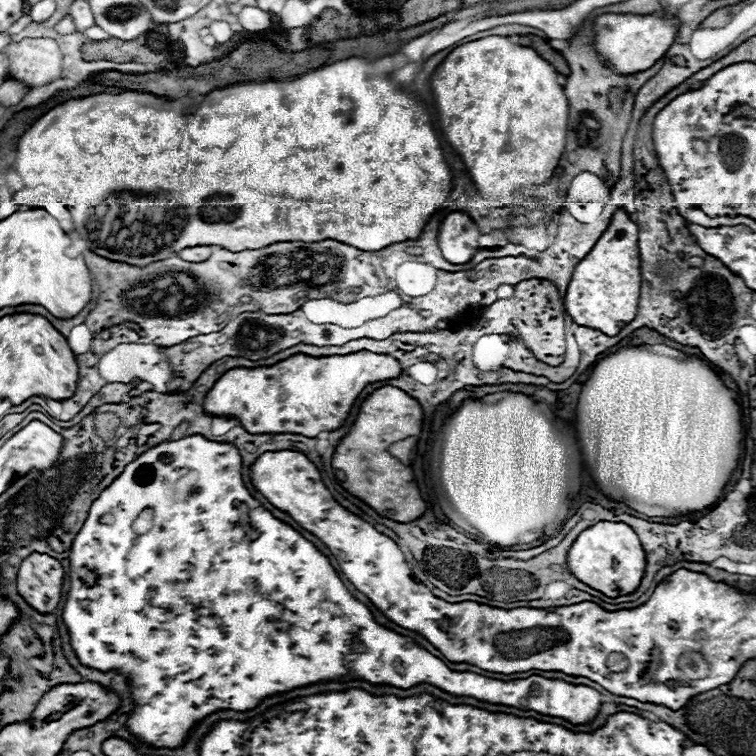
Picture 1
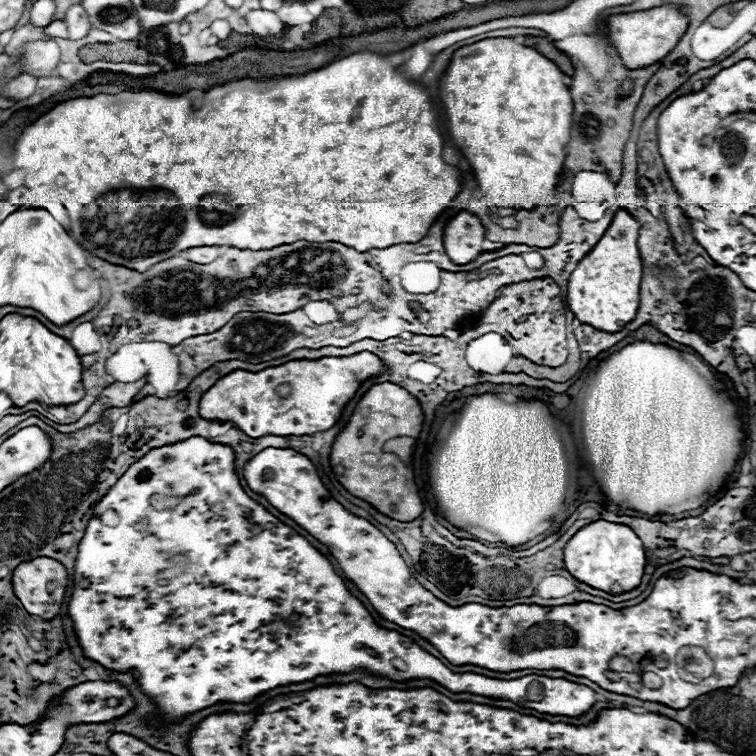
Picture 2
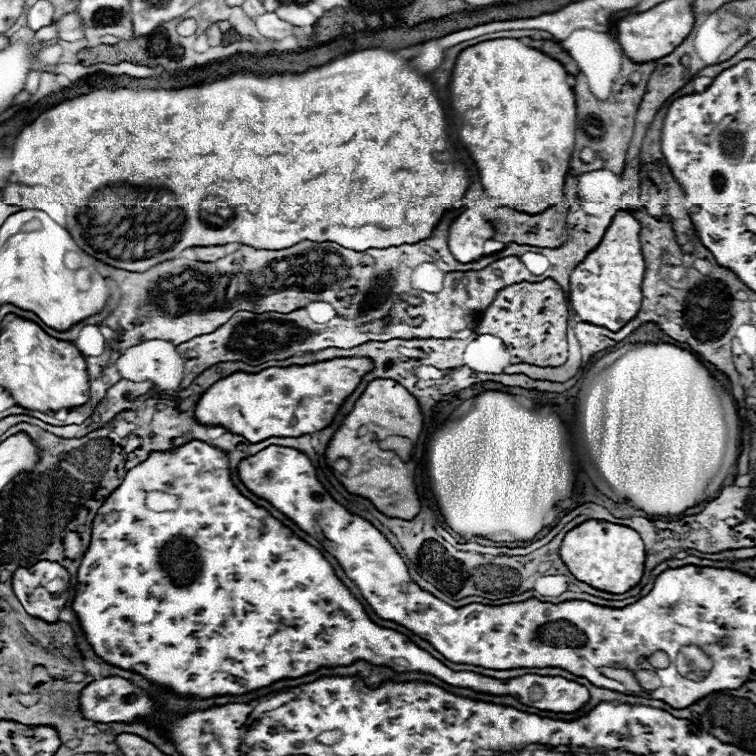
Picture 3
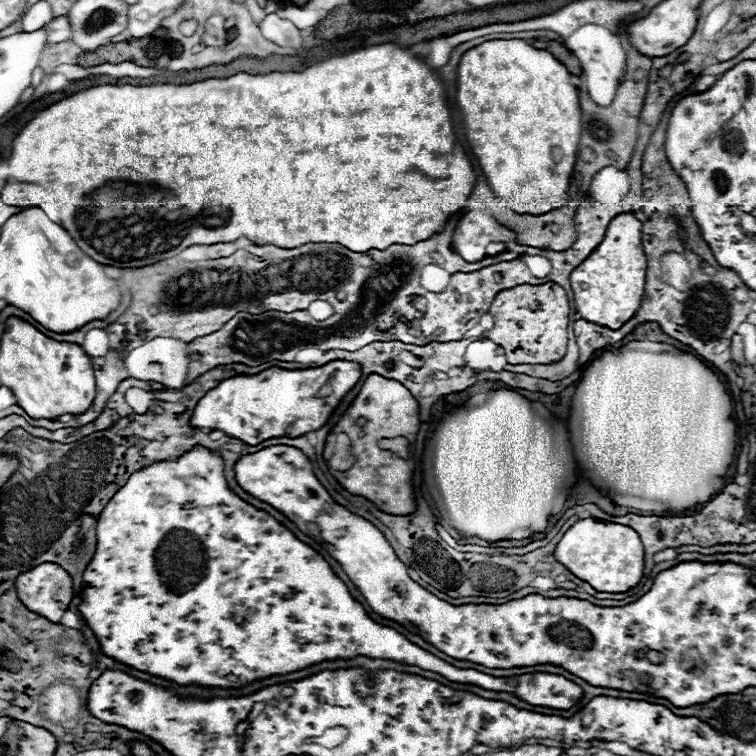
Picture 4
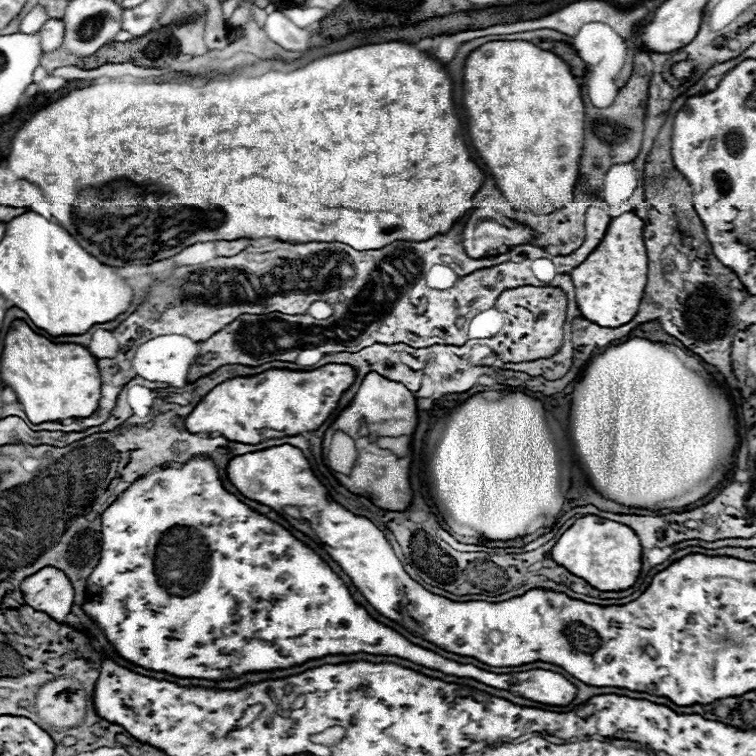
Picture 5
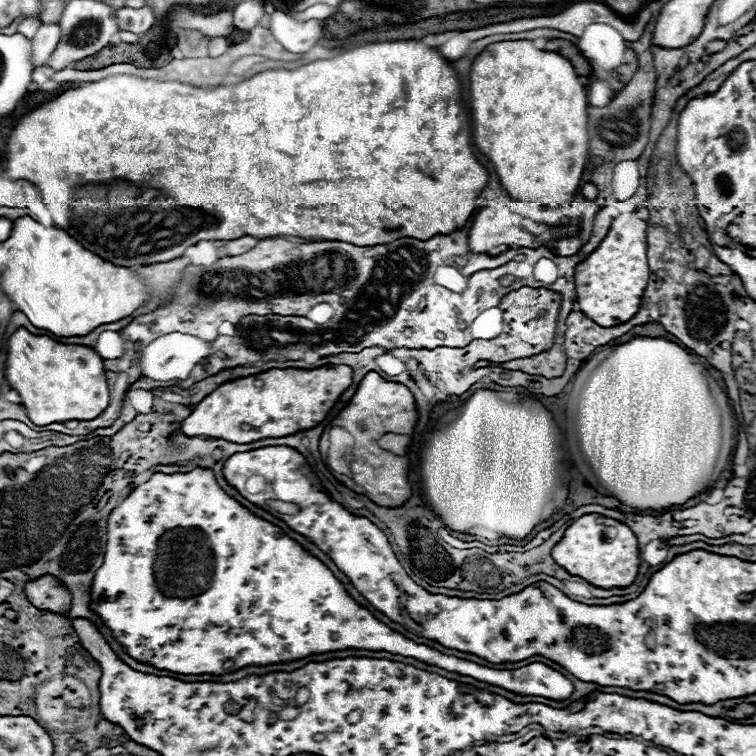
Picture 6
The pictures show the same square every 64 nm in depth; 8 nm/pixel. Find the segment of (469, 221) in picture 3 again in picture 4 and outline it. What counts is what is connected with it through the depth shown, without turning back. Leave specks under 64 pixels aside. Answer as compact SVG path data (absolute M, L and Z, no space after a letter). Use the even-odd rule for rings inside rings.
M468 210L454 232L454 250L468 262L484 258L484 248L490 242L516 242L516 232L500 224L488 210Z

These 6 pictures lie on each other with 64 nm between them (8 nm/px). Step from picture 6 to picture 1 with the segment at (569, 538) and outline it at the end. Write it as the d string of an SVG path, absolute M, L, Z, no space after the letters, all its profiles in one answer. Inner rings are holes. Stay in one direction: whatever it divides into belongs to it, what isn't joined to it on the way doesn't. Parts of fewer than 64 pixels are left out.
M598 522L580 532L566 554L568 570L574 578L588 584L602 594L616 598L634 592L640 586L646 570L646 552L636 536L636 532L624 522Z

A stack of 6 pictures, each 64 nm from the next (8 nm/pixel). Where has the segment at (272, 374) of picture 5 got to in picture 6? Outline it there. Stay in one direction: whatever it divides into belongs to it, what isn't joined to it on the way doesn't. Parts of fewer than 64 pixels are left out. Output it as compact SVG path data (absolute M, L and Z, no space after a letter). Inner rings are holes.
M328 364L312 370L272 368L256 376L230 380L228 384L216 388L192 410L180 430L184 436L208 436L236 444L248 444L260 438L290 436L294 432L318 426L350 384L352 368L344 364ZM256 380L262 380L262 388L254 386ZM240 424L250 424L252 428L240 430Z

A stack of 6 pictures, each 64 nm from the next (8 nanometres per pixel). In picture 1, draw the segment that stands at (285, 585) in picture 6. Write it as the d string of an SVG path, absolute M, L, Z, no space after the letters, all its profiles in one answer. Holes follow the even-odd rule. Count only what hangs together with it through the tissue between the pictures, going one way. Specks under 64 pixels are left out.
M194 434L194 436L188 436L188 438L176 440L176 442L158 444L156 448L150 448L148 452L140 454L132 464L128 464L124 468L124 472L108 488L104 488L104 492L92 504L88 520L84 522L84 526L78 532L76 540L72 542L70 566L72 566L74 572L70 574L70 592L68 592L68 600L66 600L64 614L62 614L64 624L68 626L72 648L74 648L74 652L80 658L82 664L86 664L90 668L96 668L96 670L102 670L102 672L118 670L120 674L124 674L130 680L130 688L132 688L132 694L134 694L134 700L136 700L136 710L128 720L128 730L134 732L134 736L138 740L142 740L144 744L156 746L156 748L162 748L162 746L174 748L174 746L182 744L188 730L196 722L200 722L204 716L208 716L210 712L224 710L224 708L252 710L266 696L272 696L272 694L278 694L278 692L288 692L292 688L314 684L314 682L320 682L320 680L326 680L326 678L362 678L362 680L371 684L386 682L386 684L398 688L410 688L410 686L420 684L420 682L428 682L428 684L440 686L442 690L446 690L450 694L456 694L456 696L474 696L478 700L490 700L490 702L496 702L496 704L516 706L516 708L522 708L522 710L534 710L534 712L540 712L540 714L564 718L572 724L584 724L584 722L594 720L602 700L600 700L600 694L590 686L582 686L582 684L574 686L574 684L568 684L564 680L550 680L550 678L542 678L542 676L530 676L530 678L524 678L524 680L502 682L502 680L486 678L486 676L480 676L480 674L474 674L474 672L454 672L440 658L436 658L428 650L422 650L416 644L412 644L410 638L400 636L394 630L388 630L388 628L376 624L372 612L346 590L344 582L338 578L338 572L332 568L330 560L322 552L318 552L312 542L308 542L304 536L300 536L292 526L288 526L282 520L274 518L258 500L254 500L250 496L250 492L244 486L240 470L242 470L242 458L240 458L236 446L232 446L228 442L212 442L212 440L206 440L200 434ZM190 472L198 474L196 492L190 498L182 500L182 502L174 502L176 482L180 478L188 476ZM144 510L152 510L152 530L148 530L146 534L136 534L132 524L138 518L138 514L144 512ZM104 514L114 516L112 524L100 522ZM78 570L86 570L92 576L92 580L84 582L78 576Z

